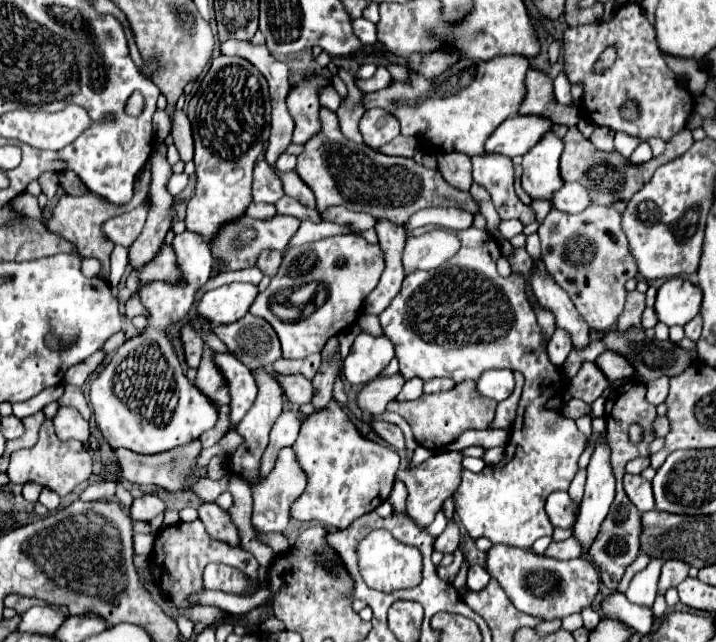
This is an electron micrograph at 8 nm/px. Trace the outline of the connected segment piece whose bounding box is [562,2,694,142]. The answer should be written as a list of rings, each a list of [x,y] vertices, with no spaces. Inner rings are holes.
[[[636,2],[622,4],[608,22],[566,28],[562,48],[564,72],[570,84],[580,84],[584,88],[580,110],[592,124],[606,126],[614,132],[626,132],[636,136],[640,142],[648,142],[650,138],[668,142],[686,126],[694,110],[694,98],[687,88],[676,82],[674,72],[666,66],[654,40],[654,26],[646,20],[642,6]],[[608,46],[616,48],[616,62],[610,68],[596,72],[594,64]],[[630,100],[638,106],[638,118],[632,122],[620,116],[622,106]]]

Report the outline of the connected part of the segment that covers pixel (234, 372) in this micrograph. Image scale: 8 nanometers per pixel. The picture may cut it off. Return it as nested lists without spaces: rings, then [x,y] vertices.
[[[214,352],[214,364],[220,368],[224,380],[228,380],[228,392],[232,396],[230,404],[230,428],[238,426],[244,414],[256,400],[256,382],[254,376],[244,364],[240,364],[232,354]]]

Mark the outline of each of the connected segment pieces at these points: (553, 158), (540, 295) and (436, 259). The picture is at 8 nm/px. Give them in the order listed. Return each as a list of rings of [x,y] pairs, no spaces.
[[[550,130],[542,140],[530,148],[522,156],[522,188],[532,196],[532,198],[544,198],[552,200],[552,194],[564,186],[560,172],[558,172],[558,162],[562,154],[564,142],[562,138]]]
[[[542,258],[536,260],[534,272],[532,272],[532,288],[534,288],[534,294],[540,302],[540,306],[544,306],[546,310],[550,310],[554,314],[556,326],[570,332],[576,348],[584,348],[590,342],[590,338],[588,338],[590,328],[584,322],[584,318],[576,312],[568,294],[556,284],[556,280],[552,280]]]
[[[440,228],[422,236],[408,237],[402,252],[404,274],[408,276],[414,270],[436,269],[448,262],[458,250],[460,240],[450,232],[442,232]]]

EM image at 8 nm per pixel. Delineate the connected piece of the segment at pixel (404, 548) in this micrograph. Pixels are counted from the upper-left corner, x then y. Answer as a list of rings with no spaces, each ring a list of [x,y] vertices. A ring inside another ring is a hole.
[[[384,529],[373,530],[357,546],[360,572],[370,588],[382,592],[394,592],[402,588],[414,588],[422,580],[422,556],[416,546],[402,544]]]

